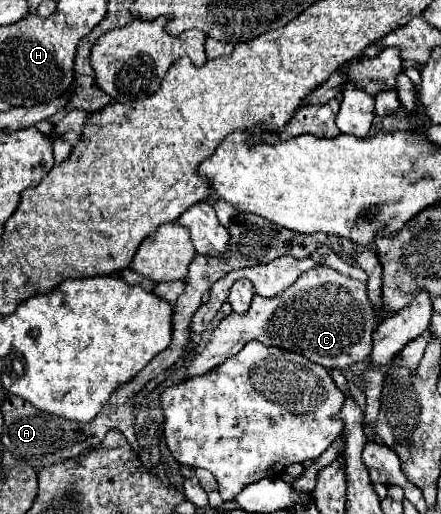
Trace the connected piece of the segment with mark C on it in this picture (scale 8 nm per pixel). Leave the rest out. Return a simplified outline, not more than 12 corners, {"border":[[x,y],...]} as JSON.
{"border":[[317,265],[255,295],[187,363],[199,377],[253,339],[347,369],[371,353],[367,285]]}

